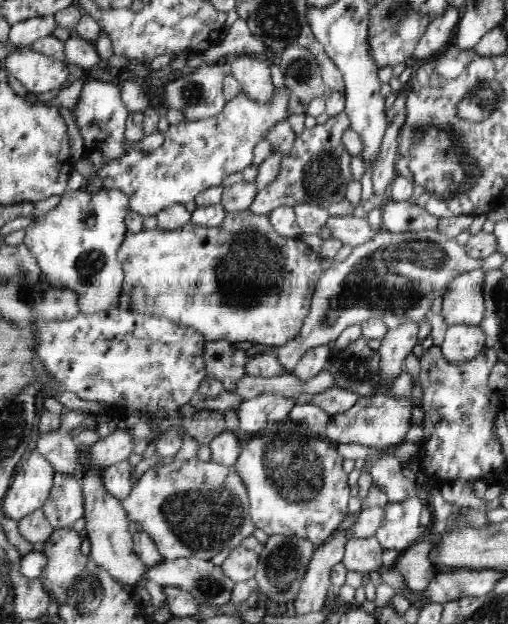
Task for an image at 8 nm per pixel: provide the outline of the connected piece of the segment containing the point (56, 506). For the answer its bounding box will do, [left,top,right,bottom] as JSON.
[42,472,85,530]

